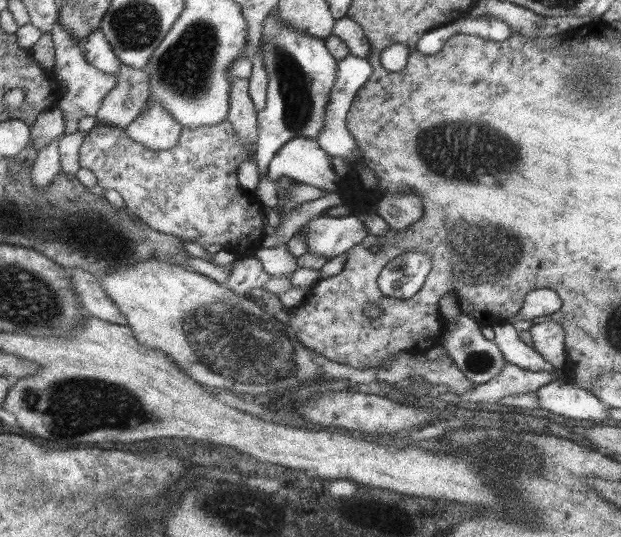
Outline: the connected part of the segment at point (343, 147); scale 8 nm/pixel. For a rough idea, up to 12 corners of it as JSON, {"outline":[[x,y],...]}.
{"outline":[[350,53],[336,62],[314,138],[328,156],[346,160],[355,140],[345,118],[371,72]]}

